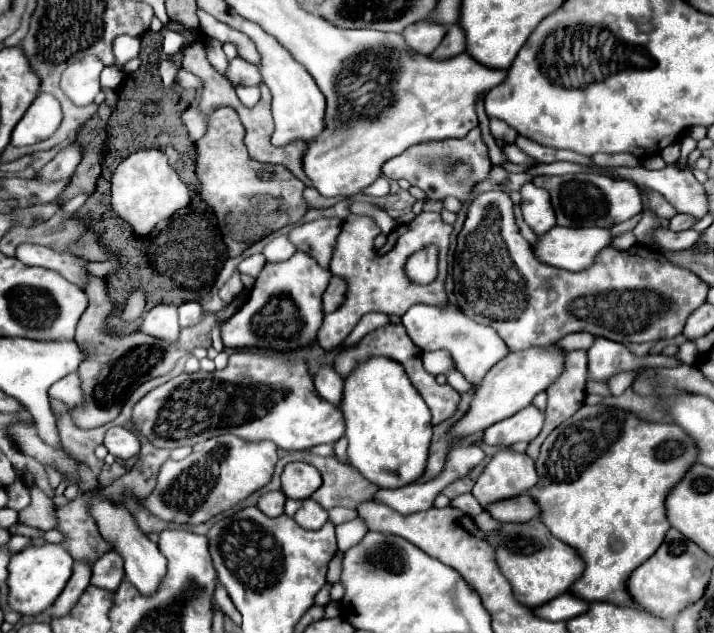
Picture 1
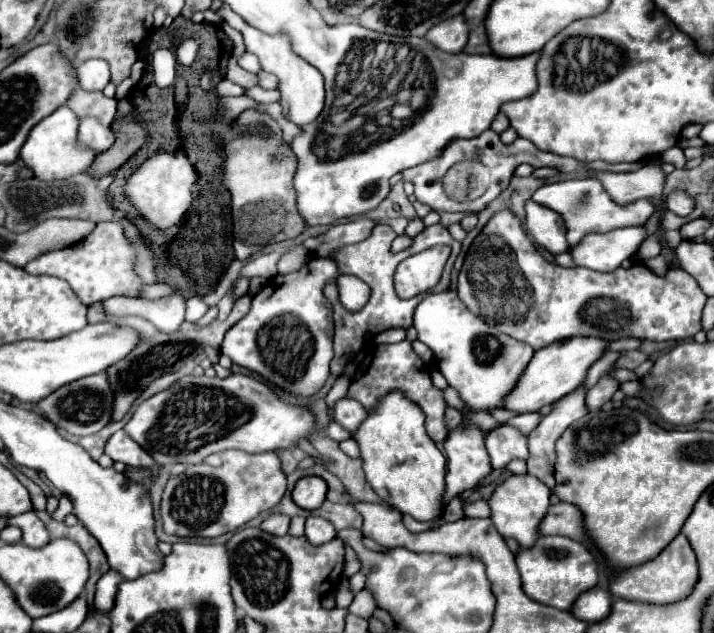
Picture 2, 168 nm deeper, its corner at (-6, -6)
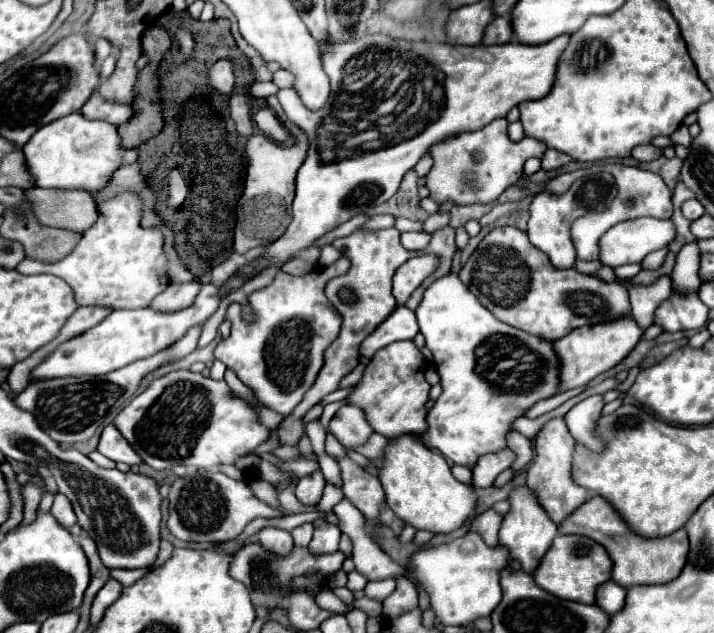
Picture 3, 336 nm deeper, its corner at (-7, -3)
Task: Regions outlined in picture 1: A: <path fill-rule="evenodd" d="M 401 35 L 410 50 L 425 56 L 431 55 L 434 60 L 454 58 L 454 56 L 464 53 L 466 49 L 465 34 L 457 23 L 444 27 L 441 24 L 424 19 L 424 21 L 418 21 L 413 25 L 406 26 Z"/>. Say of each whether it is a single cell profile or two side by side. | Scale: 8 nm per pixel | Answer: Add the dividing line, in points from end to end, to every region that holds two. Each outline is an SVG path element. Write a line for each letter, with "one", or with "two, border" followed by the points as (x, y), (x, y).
A: two, border (447, 27), (443, 37), (431, 54)

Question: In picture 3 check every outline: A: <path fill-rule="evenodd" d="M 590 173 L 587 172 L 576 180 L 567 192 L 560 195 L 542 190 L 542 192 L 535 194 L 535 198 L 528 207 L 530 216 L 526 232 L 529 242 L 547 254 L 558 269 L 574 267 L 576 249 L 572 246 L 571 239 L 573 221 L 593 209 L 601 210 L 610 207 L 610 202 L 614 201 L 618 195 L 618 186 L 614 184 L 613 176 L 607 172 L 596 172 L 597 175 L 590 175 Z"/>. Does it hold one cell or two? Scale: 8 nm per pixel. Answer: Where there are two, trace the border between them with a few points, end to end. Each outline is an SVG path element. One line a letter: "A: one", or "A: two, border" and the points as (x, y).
A: one

